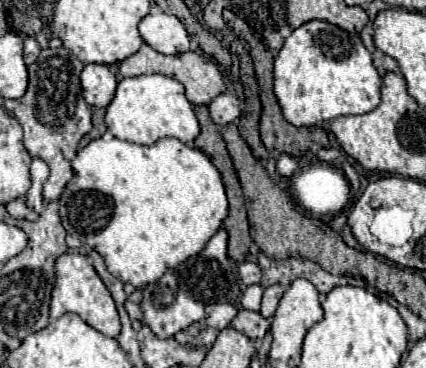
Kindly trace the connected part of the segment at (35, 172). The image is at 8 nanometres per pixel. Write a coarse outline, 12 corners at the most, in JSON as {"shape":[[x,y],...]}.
{"shape":[[41,158],[31,160],[33,186],[29,194],[41,194],[49,168]]}

